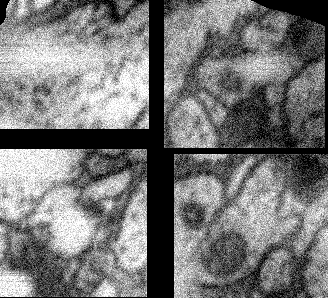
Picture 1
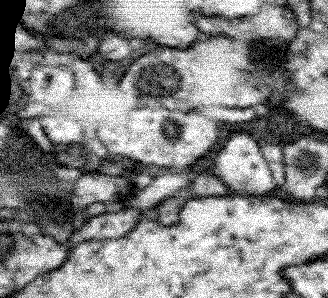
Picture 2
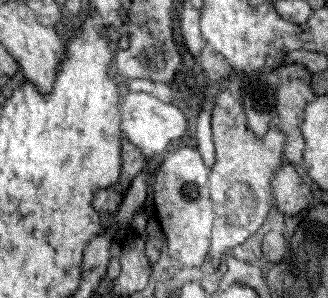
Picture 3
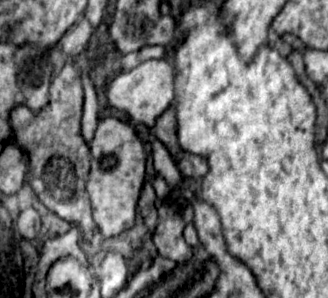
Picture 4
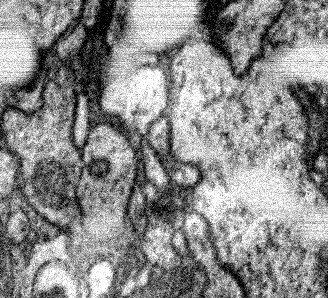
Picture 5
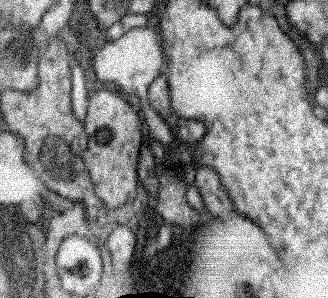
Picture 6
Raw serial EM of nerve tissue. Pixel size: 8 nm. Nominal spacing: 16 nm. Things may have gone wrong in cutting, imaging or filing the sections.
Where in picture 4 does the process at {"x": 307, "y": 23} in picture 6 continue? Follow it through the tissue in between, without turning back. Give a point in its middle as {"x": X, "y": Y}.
{"x": 323, "y": 68}

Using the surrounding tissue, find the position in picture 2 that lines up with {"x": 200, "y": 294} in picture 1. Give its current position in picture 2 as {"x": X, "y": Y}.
{"x": 111, "y": 79}

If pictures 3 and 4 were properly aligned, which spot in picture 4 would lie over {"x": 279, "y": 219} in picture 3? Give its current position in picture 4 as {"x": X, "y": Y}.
{"x": 22, "y": 196}

